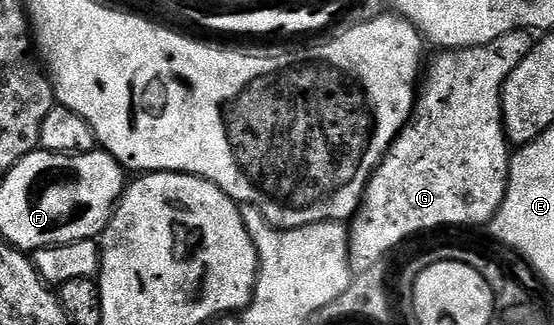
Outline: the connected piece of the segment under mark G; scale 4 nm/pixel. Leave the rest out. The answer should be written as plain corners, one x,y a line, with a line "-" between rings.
520,29
511,31
507,35
497,37
497,41
493,41
489,45
440,50
438,52
439,56
432,63
430,60
426,64
425,78
422,80
421,86
417,91
415,109
411,113
411,122
403,127
401,134
395,138
393,145
380,161
379,168
371,174
371,180
367,182
367,188
363,194
359,210
355,212
353,218
350,220
351,265
356,272
362,273
376,266
380,261
383,261
383,258
394,247
401,246
410,235
419,235
422,231
433,230
434,227
471,227
474,223
487,225
495,218
496,213
499,211
499,206
507,195
507,179
511,175
511,161
513,158
512,152
510,150
507,152
509,140
507,138
507,130
503,127
503,86
509,77
509,73
513,73
513,69
517,69
517,65
521,65
521,61
531,52
533,46
533,38
531,39
531,37
533,35
530,30

